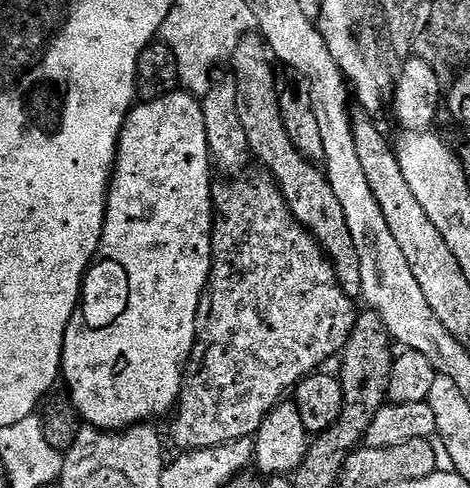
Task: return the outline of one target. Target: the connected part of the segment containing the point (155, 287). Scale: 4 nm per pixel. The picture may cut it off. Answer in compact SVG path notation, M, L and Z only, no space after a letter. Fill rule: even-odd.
M178 89L172 91L169 95L164 95L161 99L150 99L148 101L141 101L134 106L133 110L129 112L129 116L125 119L125 124L121 130L121 136L117 142L117 161L113 169L113 178L109 180L109 200L105 206L105 228L103 229L103 237L101 244L97 250L97 258L85 273L85 281L81 285L81 301L77 308L77 312L71 317L71 321L67 325L67 333L65 334L65 344L63 345L63 353L61 354L61 375L69 382L68 394L73 400L75 409L80 413L82 420L90 427L98 427L100 431L123 431L126 427L136 427L138 425L148 424L150 421L157 421L160 415L168 416L170 412L176 408L180 397L181 388L187 382L187 370L185 366L189 363L189 354L193 351L193 342L198 342L199 327L197 331L197 310L202 310L203 300L207 295L207 288L209 286L209 274L213 268L213 188L215 186L214 180L209 180L209 167L211 171L211 156L209 153L209 146L207 145L207 125L203 117L203 109L201 108L201 99L196 94L190 93L185 89Z

